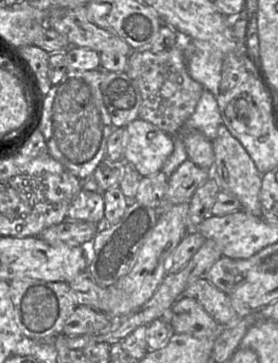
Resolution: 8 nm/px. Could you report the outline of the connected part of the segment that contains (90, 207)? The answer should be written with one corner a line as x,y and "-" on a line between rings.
83,188
73,199
68,209
67,219
92,222
102,226
104,210
103,193
95,189

